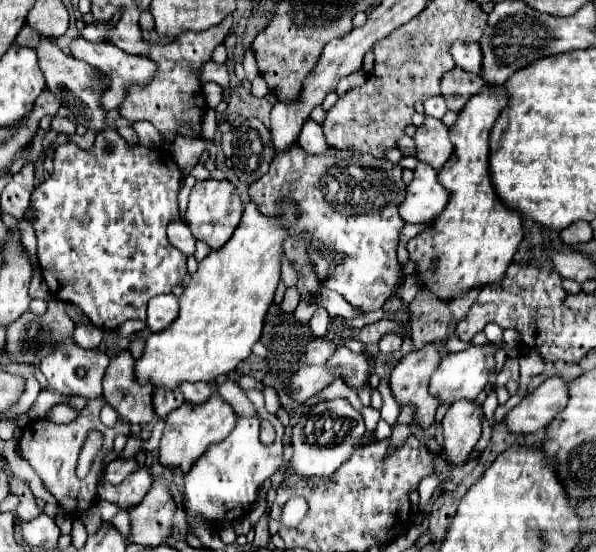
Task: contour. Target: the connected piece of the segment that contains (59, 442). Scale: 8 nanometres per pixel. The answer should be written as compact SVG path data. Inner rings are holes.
M90 399L88 405L80 411L80 417L76 421L68 424L57 424L50 419L36 419L30 421L24 429L22 429L22 437L20 437L20 457L26 459L32 469L36 471L36 475L42 479L44 487L54 495L54 499L58 501L58 505L74 519L82 517L84 511L88 511L88 507L94 505L96 501L96 485L100 481L100 465L102 465L102 457L108 449L112 449L112 441L118 433L130 435L130 425L128 423L116 423L114 429L108 429L106 425L102 425L100 421L100 409L102 409L102 399ZM90 431L98 431L102 433L102 449L96 455L90 473L86 475L86 479L78 479L74 469L76 469L76 461L78 455L86 443L86 437Z

